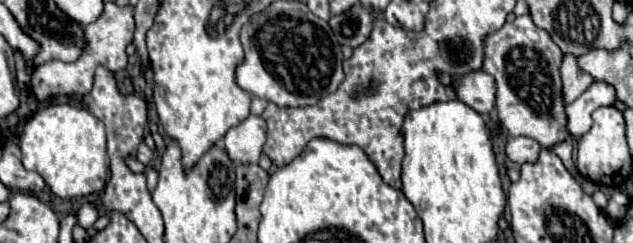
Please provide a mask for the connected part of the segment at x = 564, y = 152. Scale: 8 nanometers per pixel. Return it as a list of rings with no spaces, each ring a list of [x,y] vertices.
[[[557,143],[557,145],[553,145],[553,147],[549,147],[549,151],[553,151],[553,153],[557,153],[559,157],[561,157],[561,161],[565,163],[565,167],[575,175],[575,177],[579,177],[579,173],[577,173],[577,169],[575,169],[575,165],[573,165],[573,161],[571,161],[571,151],[573,151],[573,147],[571,147],[571,143]]]

